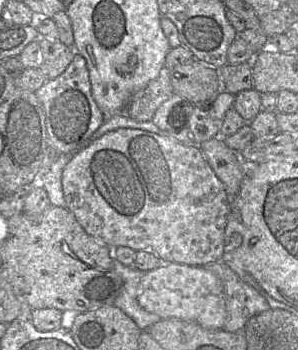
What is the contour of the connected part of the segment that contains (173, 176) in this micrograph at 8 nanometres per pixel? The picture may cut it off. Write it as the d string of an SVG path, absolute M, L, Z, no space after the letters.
M115 129L104 133L85 148L72 153L70 160L63 169L61 182L65 207L74 215L86 233L109 248L126 246L134 251L149 251L163 262L195 266L204 266L207 263L222 259L224 254L225 227L230 210L231 197L226 193L223 183L209 166L199 146L185 145L176 139L141 129Z

